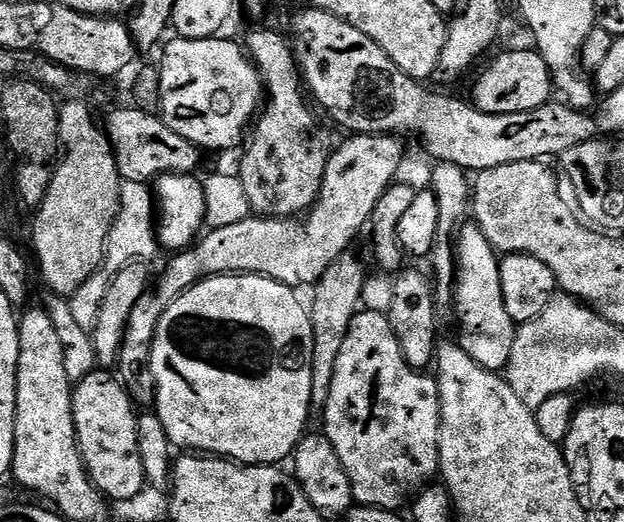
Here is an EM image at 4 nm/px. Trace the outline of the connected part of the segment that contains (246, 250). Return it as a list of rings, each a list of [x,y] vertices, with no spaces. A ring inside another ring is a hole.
[[[354,134],[330,154],[321,196],[304,218],[246,217],[235,225],[206,230],[192,246],[178,250],[165,272],[158,279],[156,276],[151,289],[136,302],[126,323],[115,371],[134,404],[156,400],[157,382],[151,369],[155,333],[163,313],[181,294],[212,275],[234,273],[266,275],[294,289],[320,283],[329,266],[352,248],[353,238],[370,226],[375,205],[394,182],[396,170],[407,155],[401,143],[395,135]]]

